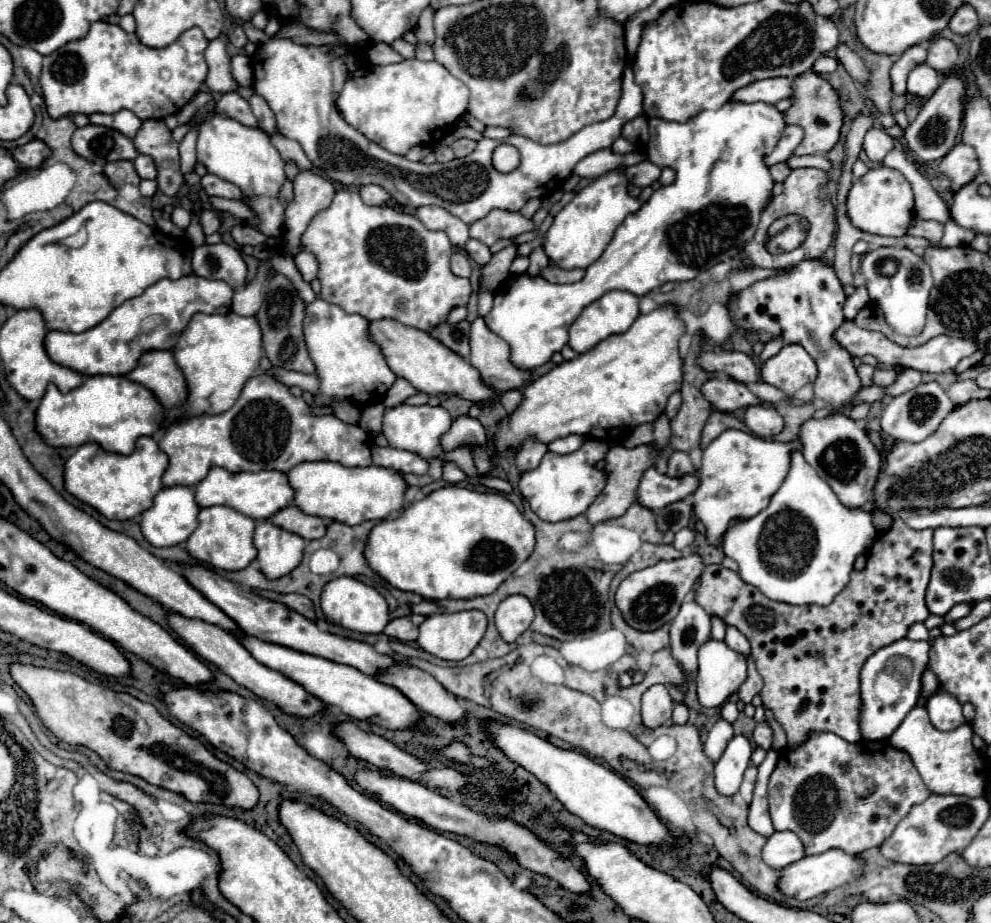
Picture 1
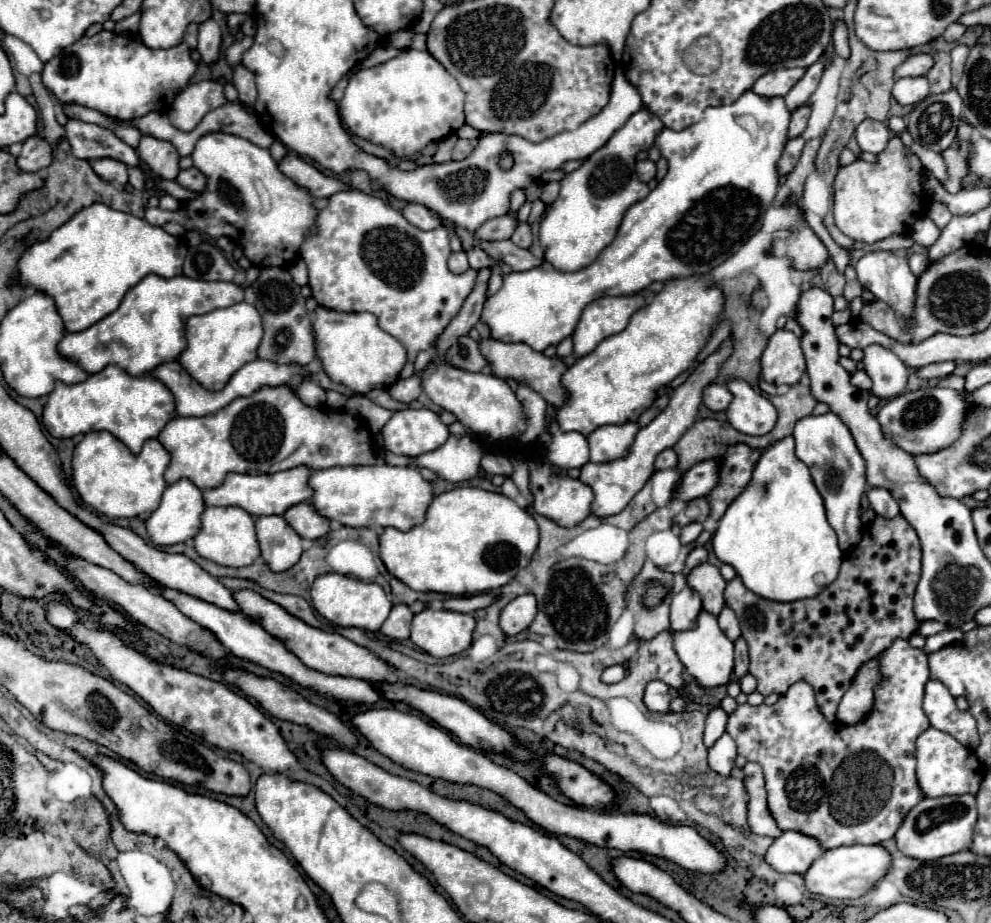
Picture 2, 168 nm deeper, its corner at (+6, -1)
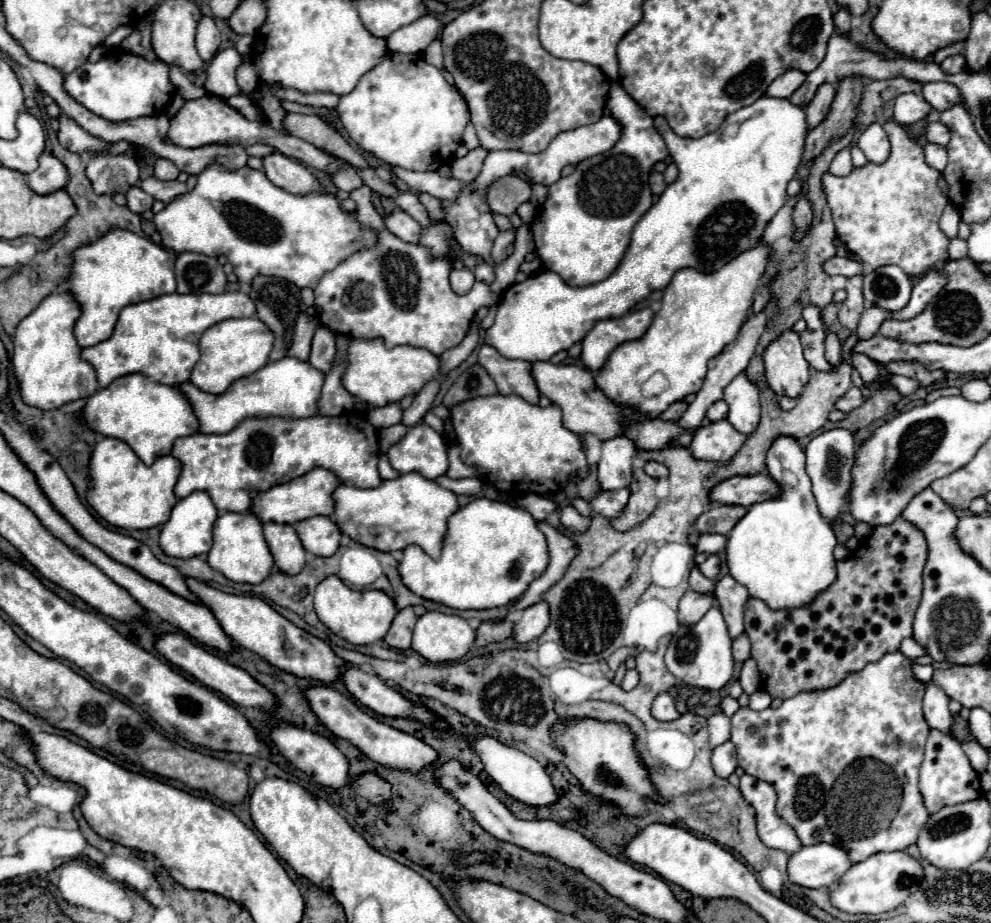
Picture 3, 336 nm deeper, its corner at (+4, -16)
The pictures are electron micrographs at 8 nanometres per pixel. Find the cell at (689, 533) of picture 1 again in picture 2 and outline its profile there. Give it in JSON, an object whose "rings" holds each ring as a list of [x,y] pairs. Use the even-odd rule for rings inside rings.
{"rings":[[[690,523],[690,525],[682,527],[682,533],[680,533],[680,543],[682,543],[682,545],[688,545],[688,543],[696,541],[696,537],[700,535],[700,531],[702,531],[702,525],[700,525],[700,523]]]}

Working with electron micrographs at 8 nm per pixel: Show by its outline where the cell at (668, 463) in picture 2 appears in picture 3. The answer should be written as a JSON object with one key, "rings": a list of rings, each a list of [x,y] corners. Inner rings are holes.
{"rings":[[[646,462],[644,472],[648,476],[652,476],[652,478],[666,478],[668,476],[668,468],[664,464],[660,464],[660,462]]]}

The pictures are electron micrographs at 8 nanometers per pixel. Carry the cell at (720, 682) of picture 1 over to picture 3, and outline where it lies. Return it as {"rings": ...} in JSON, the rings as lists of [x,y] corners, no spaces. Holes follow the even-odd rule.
{"rings":[[[712,606],[696,624],[680,626],[678,634],[674,634],[668,652],[666,652],[666,668],[684,684],[704,690],[720,690],[730,682],[734,672],[732,660],[732,638],[728,636],[728,628],[724,624],[722,612],[718,606]]]}

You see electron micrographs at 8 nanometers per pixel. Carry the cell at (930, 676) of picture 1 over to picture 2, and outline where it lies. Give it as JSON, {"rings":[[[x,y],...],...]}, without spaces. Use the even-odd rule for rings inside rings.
{"rings":[[[898,639],[898,641],[894,641],[892,647],[888,647],[888,649],[884,651],[884,657],[882,657],[882,675],[884,675],[882,683],[878,685],[878,689],[874,689],[874,691],[876,691],[876,705],[874,705],[874,711],[870,713],[870,717],[868,717],[862,725],[848,727],[848,725],[842,725],[842,723],[838,723],[838,721],[836,721],[836,723],[828,723],[828,721],[822,717],[822,713],[818,711],[818,705],[816,705],[816,701],[814,701],[814,691],[812,691],[812,687],[810,687],[806,681],[794,683],[794,685],[788,689],[788,693],[782,695],[772,707],[768,707],[768,705],[752,707],[752,705],[744,703],[744,705],[738,705],[738,709],[730,715],[726,731],[734,737],[734,741],[736,741],[736,745],[738,745],[738,755],[744,755],[748,761],[758,763],[758,765],[762,765],[762,769],[764,769],[766,791],[768,791],[768,807],[770,807],[770,813],[772,813],[772,817],[774,817],[778,829],[782,829],[782,831],[792,829],[792,831],[798,831],[798,833],[802,833],[802,835],[814,837],[824,849],[832,849],[832,847],[840,847],[840,845],[856,845],[856,843],[860,843],[860,845],[876,845],[876,843],[882,843],[882,841],[886,841],[886,839],[892,839],[894,833],[896,833],[896,829],[898,829],[900,823],[904,821],[906,813],[908,813],[920,799],[924,799],[924,793],[922,793],[922,789],[918,787],[918,783],[916,783],[916,773],[914,773],[914,769],[916,769],[916,757],[914,757],[916,747],[914,747],[914,741],[916,741],[916,737],[918,737],[922,731],[926,731],[926,729],[930,727],[928,717],[926,717],[924,711],[922,711],[924,687],[926,687],[926,683],[928,683],[928,679],[930,679],[928,655],[924,653],[924,649],[914,649],[914,647],[908,645],[908,641]]]}

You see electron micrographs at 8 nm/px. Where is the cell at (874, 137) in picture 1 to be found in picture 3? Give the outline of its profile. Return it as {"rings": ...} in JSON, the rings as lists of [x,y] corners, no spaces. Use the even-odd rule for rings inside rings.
{"rings":[[[870,124],[862,136],[858,138],[858,148],[866,154],[866,158],[874,164],[882,164],[890,156],[890,140],[882,124]]]}

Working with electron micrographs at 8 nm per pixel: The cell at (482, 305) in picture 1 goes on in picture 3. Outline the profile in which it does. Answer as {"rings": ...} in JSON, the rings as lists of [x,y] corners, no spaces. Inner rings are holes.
{"rings":[[[484,344],[478,350],[478,364],[492,376],[500,394],[516,394],[530,404],[538,404],[540,394],[532,378],[530,362],[504,358],[496,348]]]}

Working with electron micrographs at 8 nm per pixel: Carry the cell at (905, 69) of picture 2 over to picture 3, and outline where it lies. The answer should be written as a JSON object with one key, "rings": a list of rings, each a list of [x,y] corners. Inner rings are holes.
{"rings":[[[928,82],[922,86],[922,96],[930,102],[932,108],[936,110],[948,110],[956,104],[964,104],[964,98],[960,90],[954,84],[948,82]]]}

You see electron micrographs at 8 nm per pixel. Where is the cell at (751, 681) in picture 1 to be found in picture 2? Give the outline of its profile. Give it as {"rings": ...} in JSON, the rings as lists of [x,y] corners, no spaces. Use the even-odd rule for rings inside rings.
{"rings":[[[738,637],[738,641],[734,641],[734,677],[742,679],[744,675],[748,675],[748,647],[746,641]]]}

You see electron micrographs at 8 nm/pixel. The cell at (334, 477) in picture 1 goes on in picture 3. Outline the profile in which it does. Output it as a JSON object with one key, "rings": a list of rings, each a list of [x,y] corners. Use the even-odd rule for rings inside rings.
{"rings":[[[408,472],[396,480],[384,480],[376,488],[358,488],[342,484],[334,490],[336,510],[332,514],[334,522],[352,540],[380,552],[404,550],[410,544],[418,544],[434,560],[440,558],[444,536],[448,528],[448,518],[458,510],[458,496],[452,490],[438,486],[434,480],[424,478],[420,472]]]}

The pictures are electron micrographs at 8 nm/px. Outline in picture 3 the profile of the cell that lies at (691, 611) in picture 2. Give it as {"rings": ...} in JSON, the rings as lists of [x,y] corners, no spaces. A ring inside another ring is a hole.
{"rings":[[[686,590],[678,606],[678,620],[680,624],[696,624],[696,620],[700,620],[712,606],[714,606],[714,596]]]}

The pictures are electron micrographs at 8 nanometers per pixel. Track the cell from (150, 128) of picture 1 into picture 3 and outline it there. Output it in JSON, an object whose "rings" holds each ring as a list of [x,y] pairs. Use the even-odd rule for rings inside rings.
{"rings":[[[158,158],[156,164],[154,164],[154,176],[160,178],[160,180],[176,180],[180,174],[180,170],[170,162],[170,160],[164,160],[164,158]]]}

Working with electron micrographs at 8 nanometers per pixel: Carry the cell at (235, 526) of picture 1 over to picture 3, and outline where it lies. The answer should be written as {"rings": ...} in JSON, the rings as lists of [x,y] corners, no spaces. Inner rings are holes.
{"rings":[[[224,512],[224,514],[220,514],[218,520],[214,522],[214,544],[212,544],[212,550],[208,552],[208,564],[232,582],[260,584],[262,580],[266,580],[272,572],[274,558],[270,554],[266,540],[264,540],[262,522],[258,520],[258,516],[252,512],[246,512],[246,514]]]}

